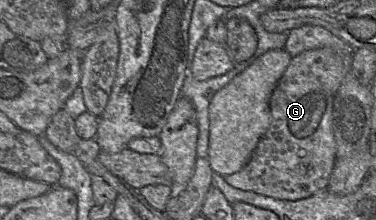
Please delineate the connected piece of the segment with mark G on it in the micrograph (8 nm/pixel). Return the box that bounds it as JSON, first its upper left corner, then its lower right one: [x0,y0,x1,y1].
[224,48,348,201]

